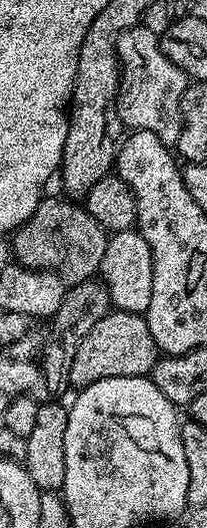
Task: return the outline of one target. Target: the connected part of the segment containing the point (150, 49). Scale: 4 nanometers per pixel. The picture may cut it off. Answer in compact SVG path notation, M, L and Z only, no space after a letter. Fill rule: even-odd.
M141 24L128 28L118 37L116 52L120 71L118 115L123 127L152 132L152 136L160 136L166 146L177 147L182 131L180 100L188 85L186 74L164 56L159 35L148 32Z

